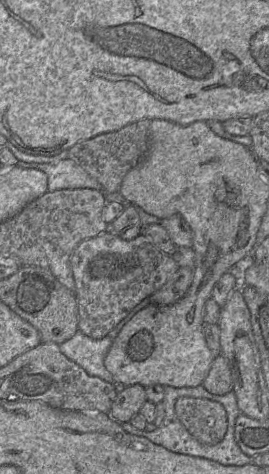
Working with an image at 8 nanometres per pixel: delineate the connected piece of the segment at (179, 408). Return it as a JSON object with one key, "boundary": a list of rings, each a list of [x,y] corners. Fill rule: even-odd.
{"boundary":[[[180,397],[175,403],[175,414],[186,429],[202,444],[216,445],[227,433],[227,412],[219,402]]]}

